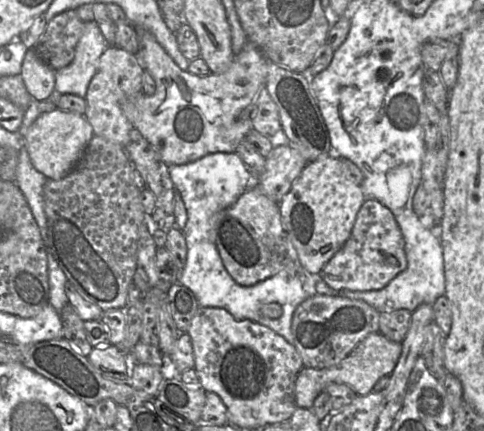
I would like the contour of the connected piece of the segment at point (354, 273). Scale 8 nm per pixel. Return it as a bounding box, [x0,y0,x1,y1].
[320,197,407,291]

